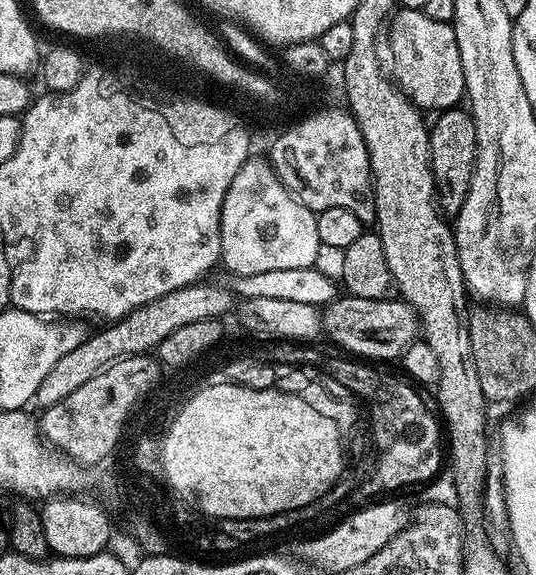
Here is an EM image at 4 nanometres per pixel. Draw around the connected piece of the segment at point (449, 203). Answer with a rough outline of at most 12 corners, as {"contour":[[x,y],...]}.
{"contour":[[444,109],[430,130],[434,200],[457,215],[478,151],[474,118]]}

